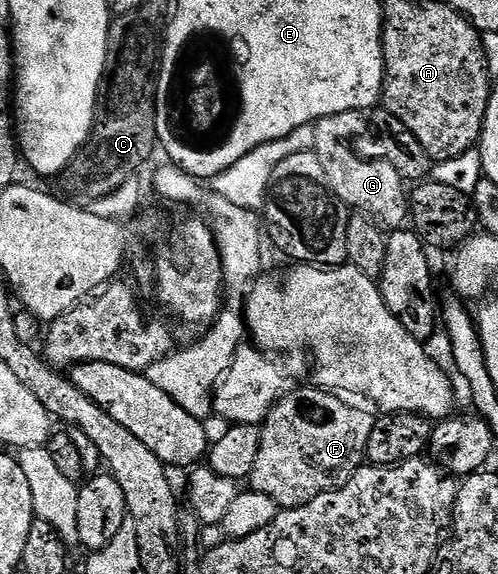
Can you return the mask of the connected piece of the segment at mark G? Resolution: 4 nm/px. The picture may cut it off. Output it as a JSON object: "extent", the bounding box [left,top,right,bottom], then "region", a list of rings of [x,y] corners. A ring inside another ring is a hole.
{"extent":[315,112,411,231],"region":[[[360,112],[340,113],[324,117],[316,122],[315,152],[319,163],[323,163],[323,171],[327,171],[329,188],[344,205],[361,215],[368,215],[378,225],[389,231],[396,231],[406,224],[411,213],[411,201],[407,196],[407,182],[395,171],[390,161],[378,159],[368,161],[360,157],[349,144],[365,129],[365,121]]]}

